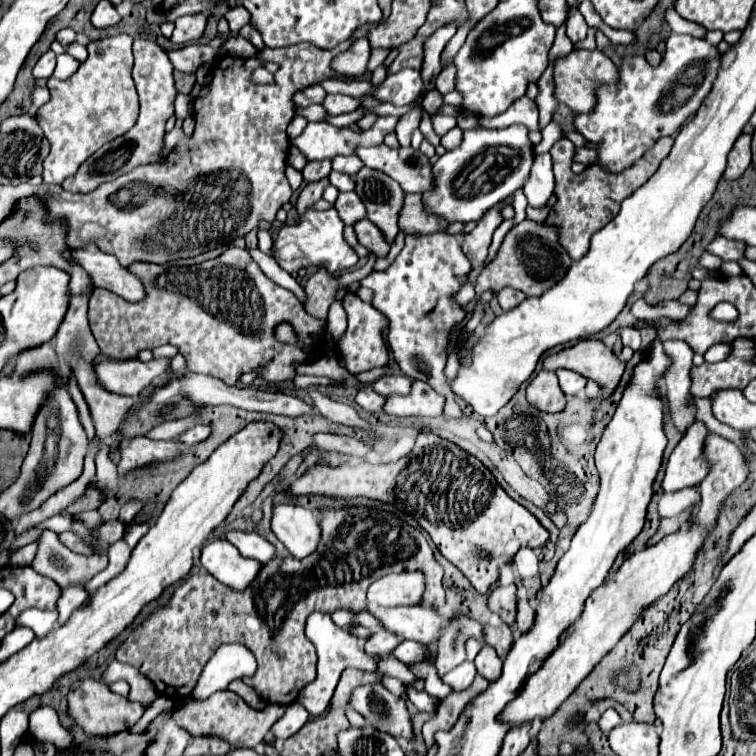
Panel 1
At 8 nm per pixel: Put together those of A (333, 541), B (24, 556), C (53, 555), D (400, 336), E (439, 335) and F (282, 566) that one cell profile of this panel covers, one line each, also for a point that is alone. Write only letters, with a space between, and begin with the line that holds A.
A F
B
C
D E

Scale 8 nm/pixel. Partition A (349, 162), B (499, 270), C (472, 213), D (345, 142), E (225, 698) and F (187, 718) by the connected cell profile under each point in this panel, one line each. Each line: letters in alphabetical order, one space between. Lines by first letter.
A
B
C
D
E F

